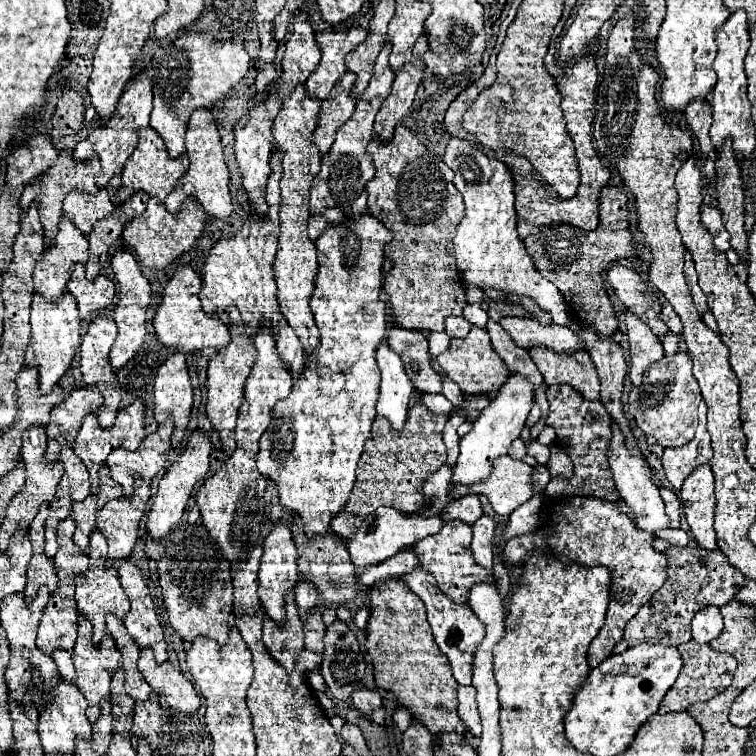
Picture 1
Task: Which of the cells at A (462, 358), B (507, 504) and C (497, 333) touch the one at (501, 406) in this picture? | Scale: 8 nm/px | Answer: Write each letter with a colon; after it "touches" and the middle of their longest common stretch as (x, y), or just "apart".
A: touches (502, 385)
B: touches (483, 479)
C: touches (524, 377)

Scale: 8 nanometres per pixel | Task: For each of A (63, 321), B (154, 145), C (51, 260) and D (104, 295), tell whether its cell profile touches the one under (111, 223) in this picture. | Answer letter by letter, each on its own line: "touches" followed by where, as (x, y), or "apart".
A: apart
B: touches (133, 195)
C: touches (88, 249)
D: touches (88, 278)

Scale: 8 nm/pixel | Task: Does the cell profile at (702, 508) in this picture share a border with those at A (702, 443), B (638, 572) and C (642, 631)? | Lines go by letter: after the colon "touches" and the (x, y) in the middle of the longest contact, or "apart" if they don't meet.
A: touches (691, 473)
B: apart
C: touches (704, 548)

